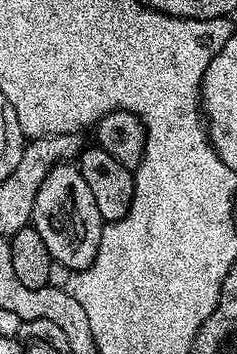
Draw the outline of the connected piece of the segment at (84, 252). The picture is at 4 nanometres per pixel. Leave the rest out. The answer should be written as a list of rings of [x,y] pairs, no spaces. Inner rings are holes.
[[[72,162],[59,163],[47,173],[35,197],[31,226],[43,237],[54,264],[61,266],[62,263],[70,272],[75,272],[87,269],[95,261],[103,220],[91,194],[91,185],[83,181],[80,166]]]

